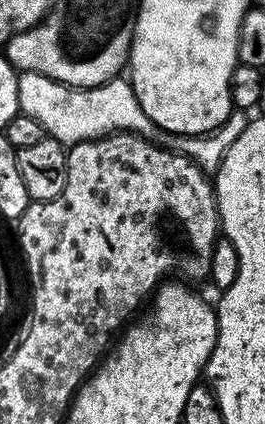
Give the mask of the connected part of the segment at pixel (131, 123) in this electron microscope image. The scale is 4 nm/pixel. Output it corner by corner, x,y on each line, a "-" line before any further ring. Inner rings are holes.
20,72
18,78
21,112
37,119
37,123
41,123
44,134
56,137
63,146
70,147
79,141
94,141
97,137
105,137
113,133
137,133
165,149
185,154
190,161
197,162
208,175
214,174
219,168
229,147
237,143
237,135
245,131
249,120
248,114
232,111
229,119
225,119
220,129
215,129
211,133
190,135
168,133
156,127
149,119
149,115
145,115
130,80
107,81
97,89
73,89
69,85
62,85
45,75
36,73

